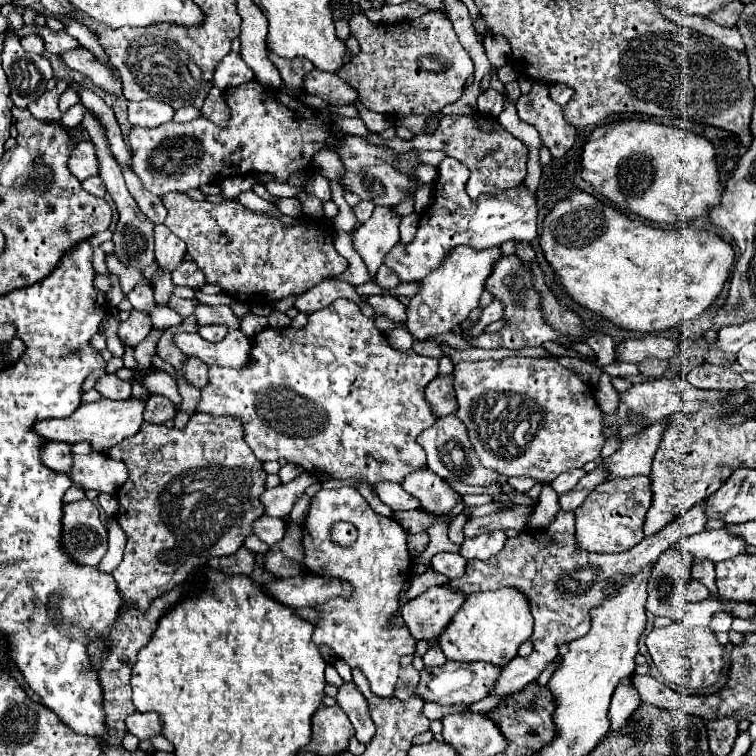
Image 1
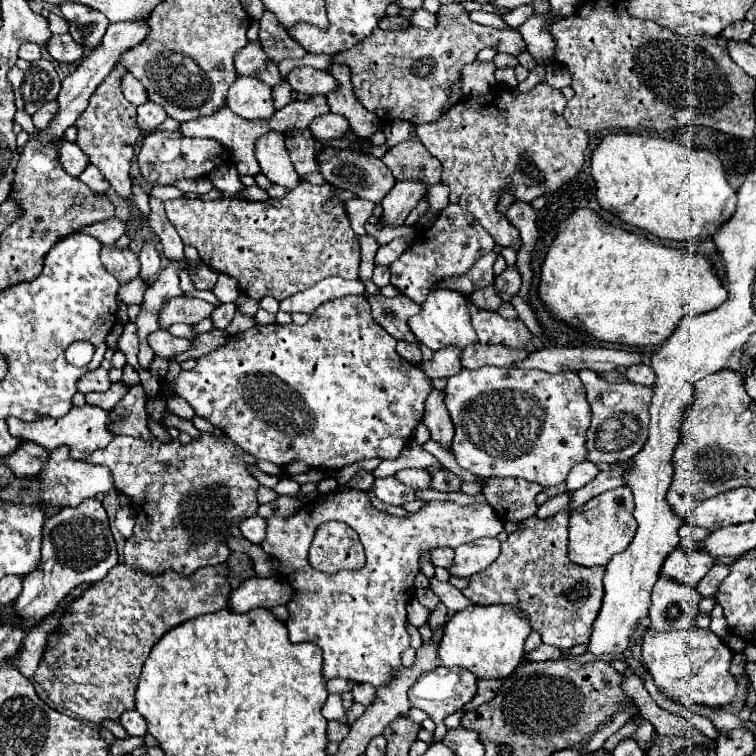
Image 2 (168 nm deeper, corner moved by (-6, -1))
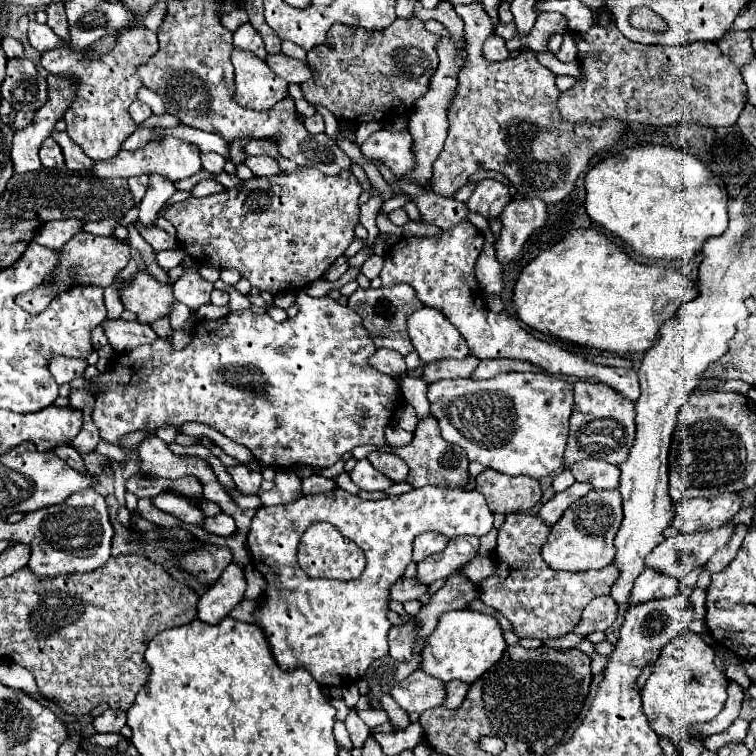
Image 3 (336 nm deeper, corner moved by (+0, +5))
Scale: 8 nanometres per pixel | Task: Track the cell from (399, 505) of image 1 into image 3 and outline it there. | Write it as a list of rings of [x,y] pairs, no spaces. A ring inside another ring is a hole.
[[[359,460],[349,476],[361,490],[387,490],[389,486],[393,486],[391,478],[377,472],[367,460]]]

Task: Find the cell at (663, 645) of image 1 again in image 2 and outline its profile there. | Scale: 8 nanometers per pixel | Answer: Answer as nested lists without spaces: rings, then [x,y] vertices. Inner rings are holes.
[[[699,626],[683,632],[647,632],[643,638],[643,660],[655,680],[657,690],[687,708],[701,704],[717,710],[733,702],[737,682],[729,672],[731,656],[733,652],[711,630],[703,630]]]

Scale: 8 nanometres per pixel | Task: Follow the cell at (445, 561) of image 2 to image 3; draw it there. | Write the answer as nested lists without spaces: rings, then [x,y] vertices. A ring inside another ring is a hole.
[[[429,532],[429,534],[417,536],[415,542],[413,542],[413,560],[421,562],[421,560],[425,560],[425,558],[429,558],[429,556],[445,550],[447,542],[449,542],[449,538],[445,538],[443,534]]]

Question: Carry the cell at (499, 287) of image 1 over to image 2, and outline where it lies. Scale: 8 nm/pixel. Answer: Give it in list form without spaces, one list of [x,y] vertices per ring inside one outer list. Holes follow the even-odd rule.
[[[471,344],[461,352],[461,366],[467,370],[477,370],[481,366],[511,366],[527,356],[527,352],[517,352],[507,346],[489,346],[489,344]]]

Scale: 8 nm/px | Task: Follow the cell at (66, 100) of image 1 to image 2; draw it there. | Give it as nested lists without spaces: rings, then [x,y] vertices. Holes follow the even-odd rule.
[[[123,20],[123,22],[109,24],[109,28],[107,28],[107,32],[105,32],[105,36],[103,36],[103,40],[101,40],[101,46],[95,48],[95,50],[91,50],[91,52],[79,62],[77,70],[71,72],[71,74],[61,82],[61,92],[59,92],[59,96],[57,96],[59,110],[57,110],[55,116],[51,118],[47,130],[43,132],[45,138],[39,140],[41,144],[51,144],[51,140],[59,142],[59,140],[63,138],[65,128],[69,128],[69,126],[75,124],[75,120],[79,118],[79,114],[87,108],[91,94],[93,94],[95,88],[105,80],[105,76],[115,68],[115,64],[121,60],[123,52],[127,52],[127,50],[139,46],[139,44],[147,38],[147,32],[149,32],[149,30],[151,30],[151,28],[149,28],[149,20],[135,20],[135,22]]]

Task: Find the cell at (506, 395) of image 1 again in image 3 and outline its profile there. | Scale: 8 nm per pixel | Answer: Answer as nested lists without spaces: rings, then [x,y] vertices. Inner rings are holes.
[[[507,372],[497,374],[489,380],[475,378],[453,378],[439,380],[429,386],[427,398],[431,402],[431,414],[439,420],[443,438],[449,444],[459,446],[469,462],[479,462],[485,468],[509,474],[509,476],[529,476],[541,480],[545,476],[555,476],[565,468],[563,454],[567,448],[569,418],[573,410],[573,384],[545,374],[545,372]]]

